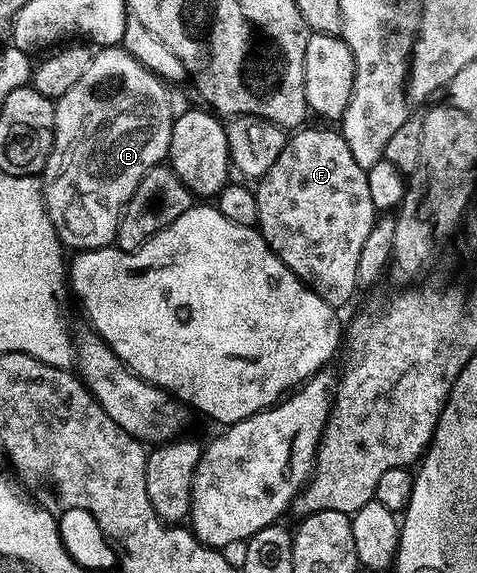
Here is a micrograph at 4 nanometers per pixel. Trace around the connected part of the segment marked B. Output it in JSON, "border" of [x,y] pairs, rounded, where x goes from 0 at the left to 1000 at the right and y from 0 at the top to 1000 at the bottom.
{"border":[[[258,80],[212,82],[195,94],[189,120],[180,120],[180,127],[172,127],[172,134],[164,134],[164,141],[155,141],[155,148],[147,148],[147,155],[138,155],[138,162],[115,175],[115,182],[117,237],[109,248],[109,265],[88,300],[92,356],[101,366],[105,386],[136,433],[159,431],[151,435],[170,440],[237,429],[243,422],[243,401],[252,391],[252,375],[260,368],[262,358],[273,351],[281,330],[289,330],[298,309],[306,309],[306,302],[314,302],[314,295],[338,290],[352,276],[352,255],[356,253],[356,232],[365,206],[354,147],[319,126],[314,119],[302,117],[273,91],[260,87]]]}

